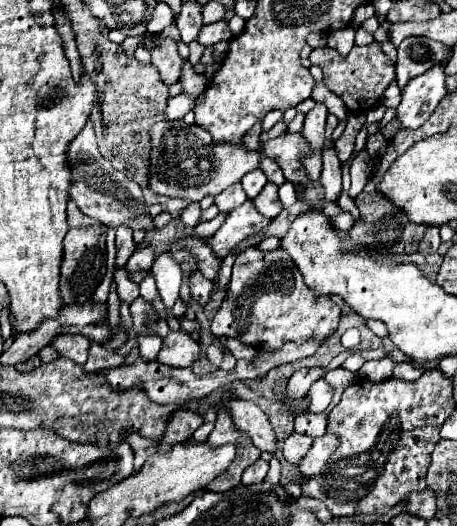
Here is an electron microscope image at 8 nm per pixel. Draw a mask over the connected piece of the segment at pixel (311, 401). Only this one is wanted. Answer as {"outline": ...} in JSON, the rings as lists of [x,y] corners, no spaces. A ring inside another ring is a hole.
{"outline":[[[318,379],[316,383],[312,383],[306,397],[308,397],[308,413],[322,413],[332,401],[332,387],[324,379]]]}

